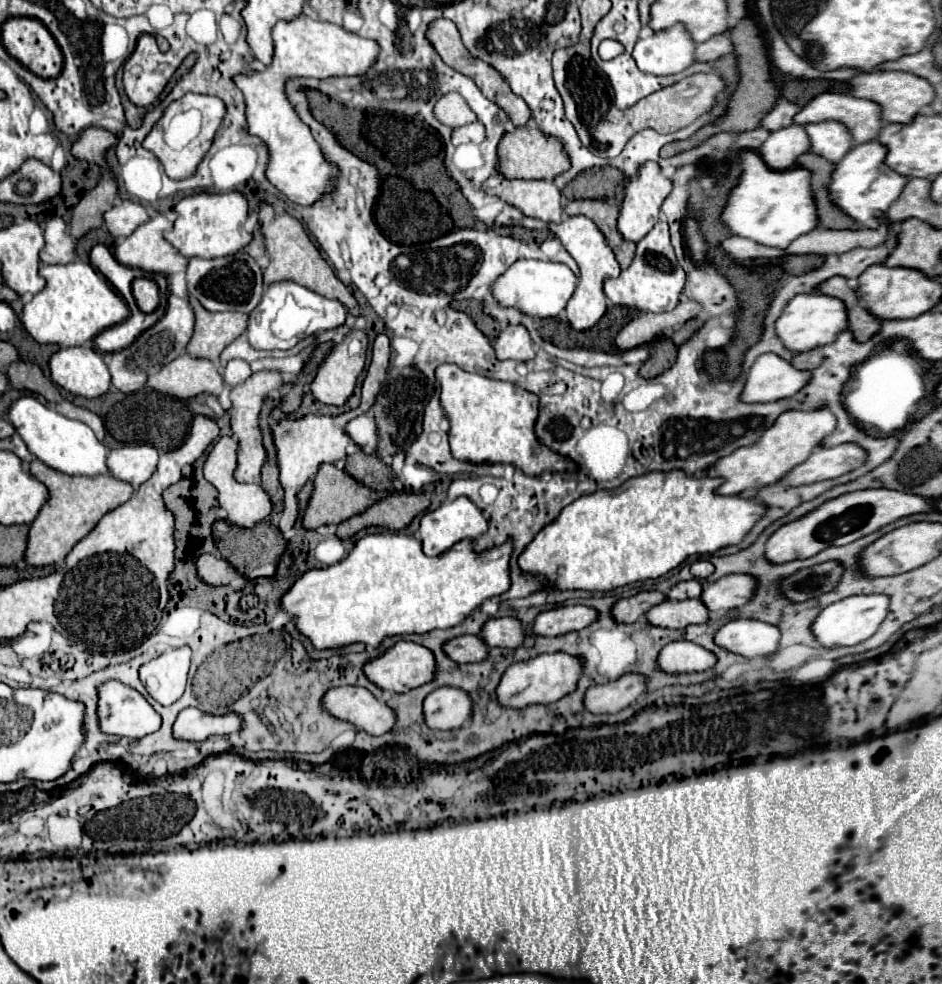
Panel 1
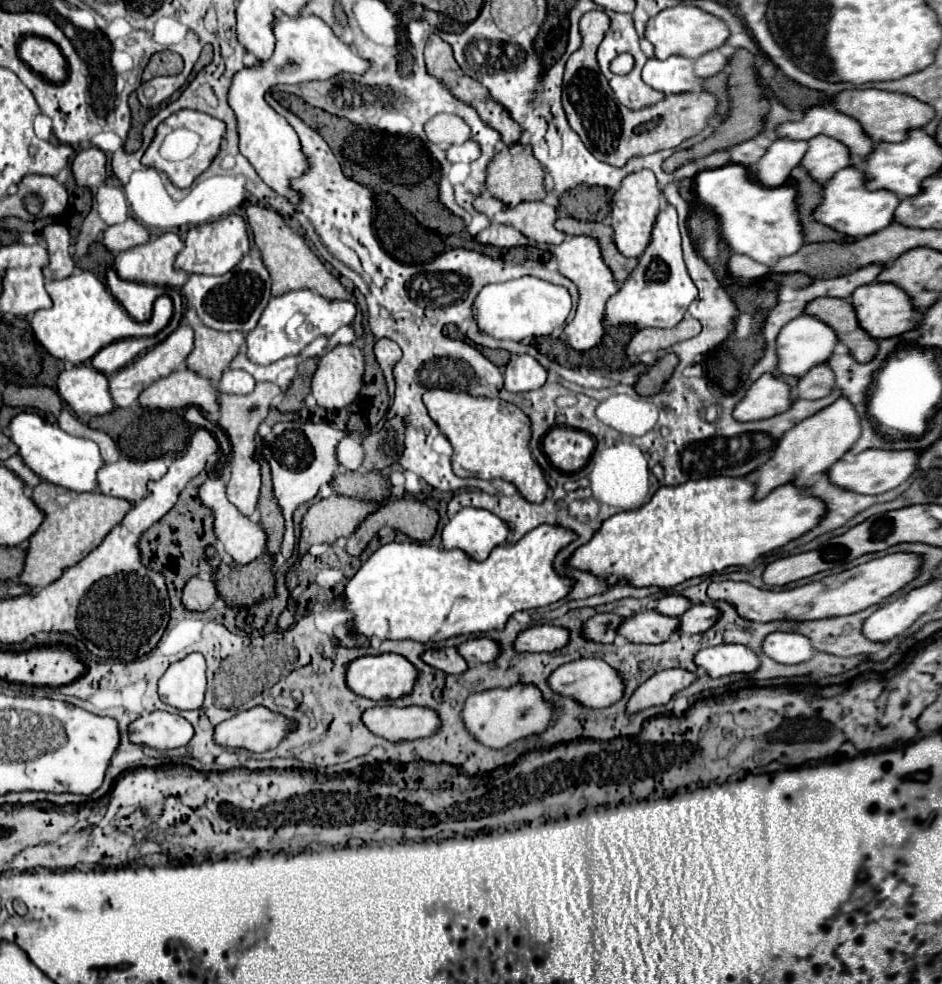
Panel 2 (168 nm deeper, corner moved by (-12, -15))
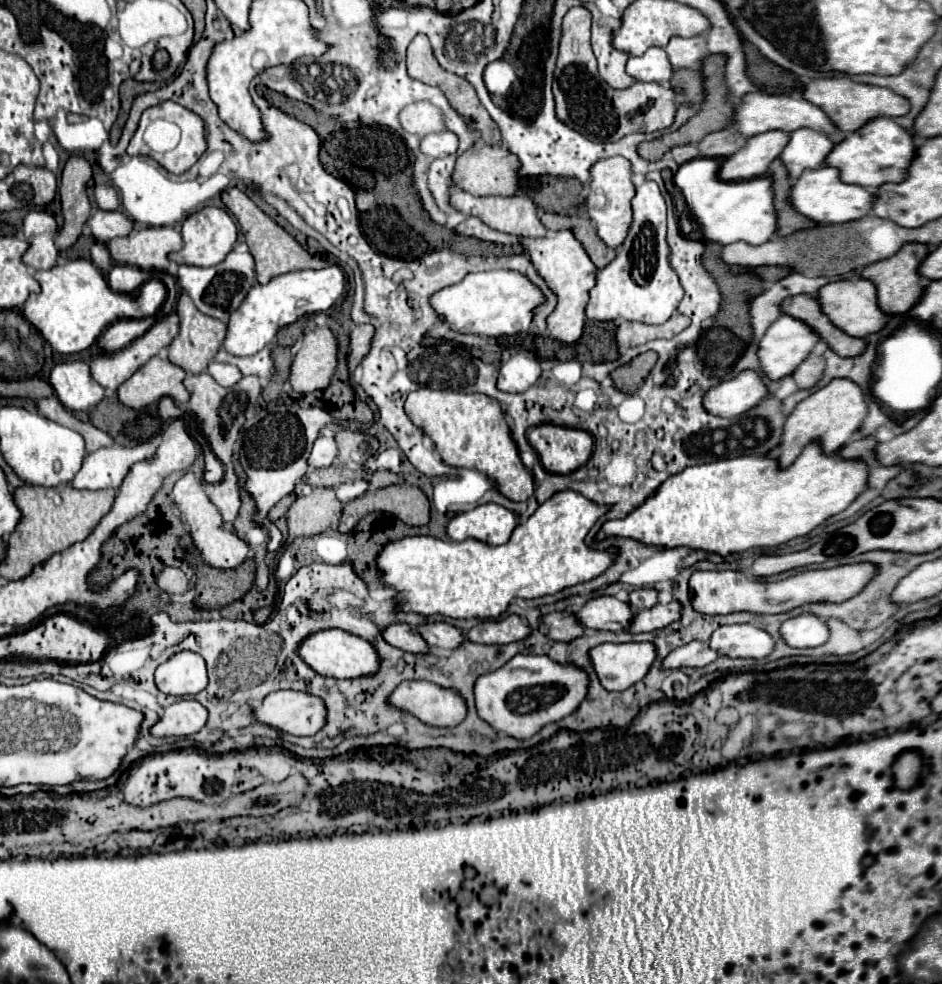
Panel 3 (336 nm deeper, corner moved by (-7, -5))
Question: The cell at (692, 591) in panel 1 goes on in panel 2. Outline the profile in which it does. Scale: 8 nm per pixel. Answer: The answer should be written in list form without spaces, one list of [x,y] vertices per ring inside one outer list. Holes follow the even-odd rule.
[[[675,594],[661,598],[659,604],[657,604],[657,610],[661,614],[667,614],[667,616],[681,616],[689,608],[691,608],[691,600],[685,598],[685,596],[675,596]]]

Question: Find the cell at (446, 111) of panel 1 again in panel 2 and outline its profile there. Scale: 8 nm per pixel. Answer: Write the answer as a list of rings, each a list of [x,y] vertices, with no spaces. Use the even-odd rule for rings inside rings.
[[[437,114],[425,126],[427,138],[441,148],[449,148],[453,144],[463,144],[471,140],[471,128],[461,116],[455,114]]]

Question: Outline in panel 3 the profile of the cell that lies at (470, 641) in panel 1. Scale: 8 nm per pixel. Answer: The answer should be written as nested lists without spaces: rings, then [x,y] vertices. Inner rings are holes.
[[[396,622],[396,624],[390,624],[382,630],[382,638],[400,648],[400,650],[406,650],[406,652],[412,652],[412,654],[420,654],[420,652],[428,652],[428,646],[424,642],[424,638],[414,630],[410,628],[406,622]]]

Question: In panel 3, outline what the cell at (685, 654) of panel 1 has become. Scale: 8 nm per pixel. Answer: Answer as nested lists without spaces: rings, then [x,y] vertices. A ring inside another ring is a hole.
[[[754,624],[720,626],[710,638],[710,646],[714,646],[714,650],[730,658],[760,660],[774,650],[774,644],[774,638]]]

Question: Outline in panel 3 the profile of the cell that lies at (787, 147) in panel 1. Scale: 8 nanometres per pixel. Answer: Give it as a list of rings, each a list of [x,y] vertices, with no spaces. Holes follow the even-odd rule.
[[[780,130],[752,136],[736,154],[722,160],[718,178],[724,182],[734,182],[766,176],[766,166],[770,166],[770,162],[778,158],[782,146],[786,146],[786,138],[790,138],[790,134]]]

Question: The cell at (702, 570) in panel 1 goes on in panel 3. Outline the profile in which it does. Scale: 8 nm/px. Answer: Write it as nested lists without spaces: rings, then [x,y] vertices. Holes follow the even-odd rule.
[[[852,564],[838,566],[830,570],[808,570],[798,572],[780,582],[754,582],[748,580],[740,570],[696,570],[690,576],[690,596],[692,608],[700,614],[732,614],[732,612],[754,612],[754,614],[780,614],[790,612],[806,602],[844,602],[852,598],[870,582],[870,574],[874,574],[872,564]]]

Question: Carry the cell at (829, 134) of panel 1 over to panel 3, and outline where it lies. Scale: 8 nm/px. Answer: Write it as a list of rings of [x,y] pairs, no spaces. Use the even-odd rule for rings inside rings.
[[[800,128],[790,134],[790,142],[780,154],[782,164],[788,170],[788,176],[796,180],[806,168],[822,168],[826,154],[834,144],[820,132],[810,128]]]

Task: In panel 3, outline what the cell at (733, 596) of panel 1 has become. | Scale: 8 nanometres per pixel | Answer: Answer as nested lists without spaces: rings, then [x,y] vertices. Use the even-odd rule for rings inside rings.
[[[670,602],[670,604],[656,604],[654,608],[648,610],[640,610],[634,614],[628,632],[638,634],[638,632],[652,632],[652,630],[660,630],[662,626],[668,626],[670,622],[674,622],[674,618],[678,618],[680,614],[680,604],[678,602]]]

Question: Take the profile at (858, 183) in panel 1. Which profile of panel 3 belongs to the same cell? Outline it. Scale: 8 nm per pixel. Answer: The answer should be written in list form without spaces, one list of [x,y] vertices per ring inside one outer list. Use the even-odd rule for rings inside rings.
[[[824,166],[820,170],[804,170],[802,176],[792,182],[788,200],[802,216],[820,224],[832,224],[866,216],[870,212],[870,202],[874,202],[874,194],[864,190],[862,186],[844,184],[838,178],[838,170],[834,170],[832,166]]]

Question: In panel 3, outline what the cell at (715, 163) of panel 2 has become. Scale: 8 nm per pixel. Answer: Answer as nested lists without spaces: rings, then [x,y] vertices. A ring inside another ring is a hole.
[[[696,145],[674,146],[674,148],[670,150],[670,154],[672,154],[673,159],[678,165],[682,165],[683,163],[700,156],[700,152]]]

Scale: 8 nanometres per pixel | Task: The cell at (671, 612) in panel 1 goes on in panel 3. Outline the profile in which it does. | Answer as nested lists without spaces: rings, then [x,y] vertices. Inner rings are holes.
[[[598,596],[580,608],[576,612],[576,618],[584,628],[624,632],[630,626],[634,612],[630,606],[626,606],[624,600],[618,600],[616,596]]]

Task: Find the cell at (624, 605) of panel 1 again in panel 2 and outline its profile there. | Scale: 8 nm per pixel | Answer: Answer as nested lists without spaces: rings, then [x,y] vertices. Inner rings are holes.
[[[595,614],[585,624],[585,636],[601,644],[613,644],[619,636],[619,624],[625,620],[621,614]]]

